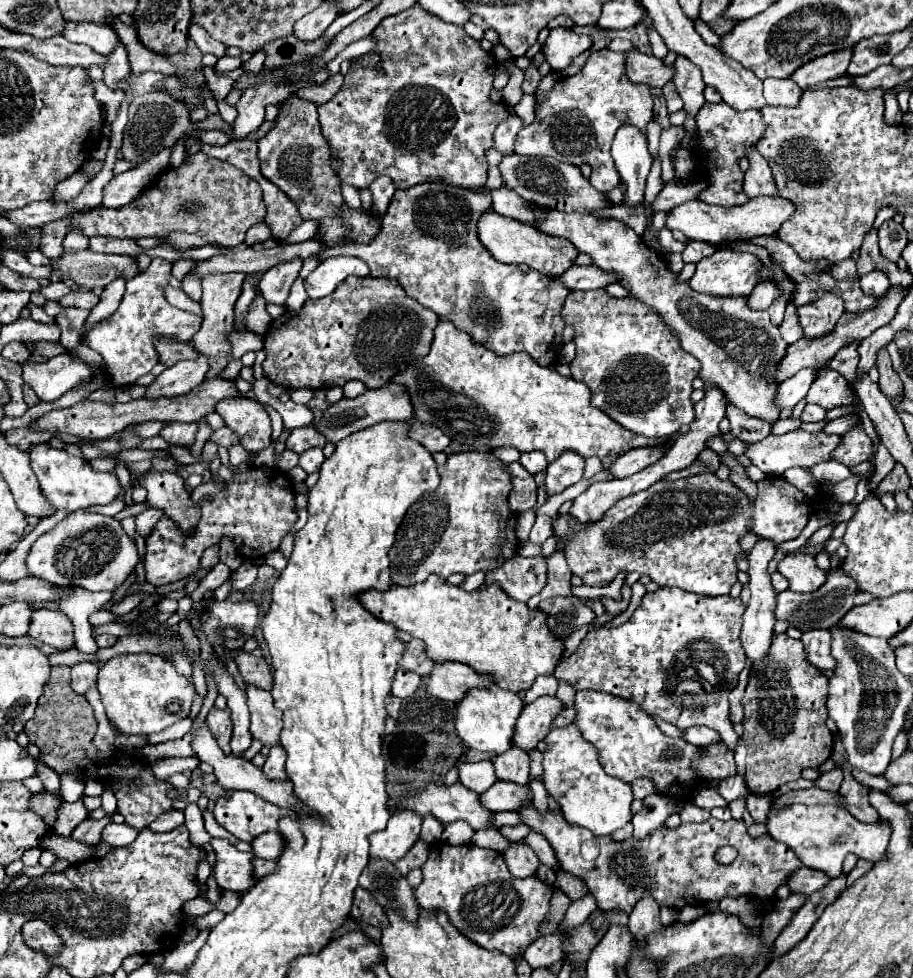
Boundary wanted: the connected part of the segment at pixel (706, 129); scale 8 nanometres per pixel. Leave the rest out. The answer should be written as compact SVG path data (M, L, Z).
M706 102L702 110L696 116L696 124L700 130L700 148L698 148L698 160L702 162L702 170L708 178L708 188L698 196L698 200L718 206L740 206L748 202L750 198L742 190L744 174L738 166L738 158L746 156L746 148L760 140L764 136L764 120L758 110L746 110L736 112L726 102L710 104Z

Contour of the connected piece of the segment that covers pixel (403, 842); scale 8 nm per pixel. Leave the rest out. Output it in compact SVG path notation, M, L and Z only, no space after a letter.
M398 812L392 814L388 826L370 838L370 856L372 858L386 858L396 862L406 856L406 852L416 844L420 838L422 818L416 812Z

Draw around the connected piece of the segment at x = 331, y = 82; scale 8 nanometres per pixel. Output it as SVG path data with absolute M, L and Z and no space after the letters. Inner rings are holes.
M338 72L332 78L328 78L328 82L324 82L322 86L306 86L306 88L298 90L296 96L320 106L320 104L328 102L342 88L342 82L344 82L344 76Z

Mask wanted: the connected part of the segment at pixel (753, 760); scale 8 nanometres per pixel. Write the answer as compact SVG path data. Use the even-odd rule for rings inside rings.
M786 632L774 634L768 654L752 668L746 692L740 700L744 708L744 720L742 720L744 740L748 744L744 778L752 794L770 794L778 790L782 784L798 780L804 768L818 768L822 762L830 758L834 736L826 726L828 718L826 698L828 698L828 678L822 676L820 670L816 670L816 666L812 666L804 658L802 642L788 638Z

